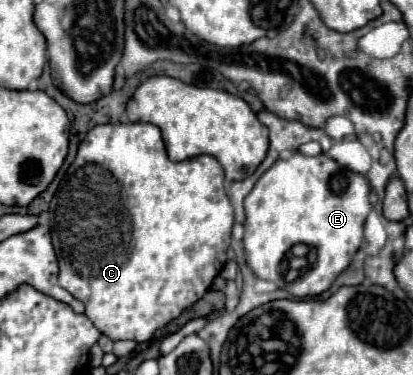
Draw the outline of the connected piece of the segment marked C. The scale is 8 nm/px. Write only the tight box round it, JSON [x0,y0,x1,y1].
[49,123,233,343]

